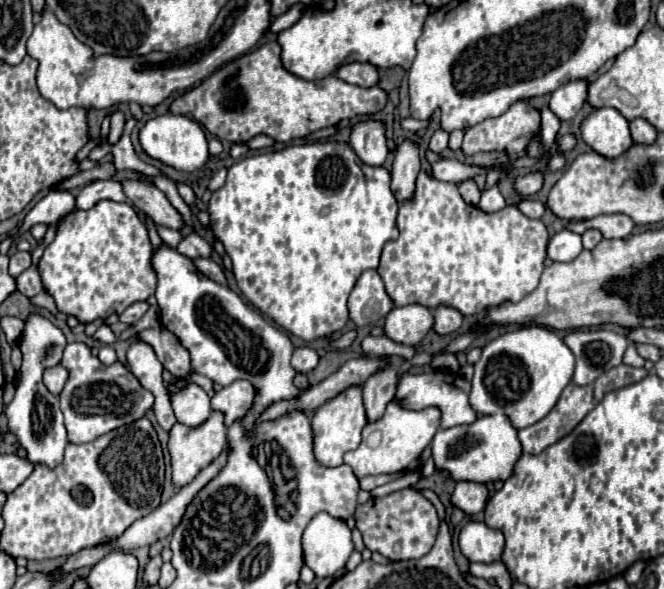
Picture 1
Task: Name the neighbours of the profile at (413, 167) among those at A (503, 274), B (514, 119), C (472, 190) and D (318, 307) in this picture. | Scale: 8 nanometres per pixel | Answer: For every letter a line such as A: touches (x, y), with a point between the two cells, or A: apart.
A: touches (413, 188)
B: apart
C: apart
D: touches (391, 189)

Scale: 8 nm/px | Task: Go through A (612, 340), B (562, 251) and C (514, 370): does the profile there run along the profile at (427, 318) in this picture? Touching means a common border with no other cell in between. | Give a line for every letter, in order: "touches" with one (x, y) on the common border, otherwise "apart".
A: apart
B: apart
C: apart

